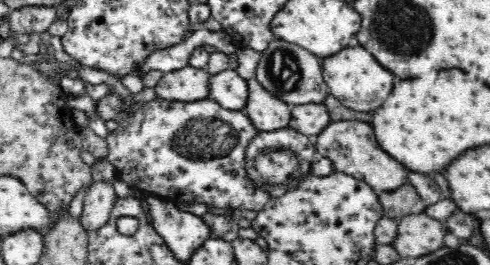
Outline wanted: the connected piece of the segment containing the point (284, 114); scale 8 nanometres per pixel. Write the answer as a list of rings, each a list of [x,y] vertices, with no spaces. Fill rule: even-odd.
[[[256,78],[245,80],[247,102],[243,112],[260,131],[276,131],[289,127],[291,108],[285,101],[266,91]]]

